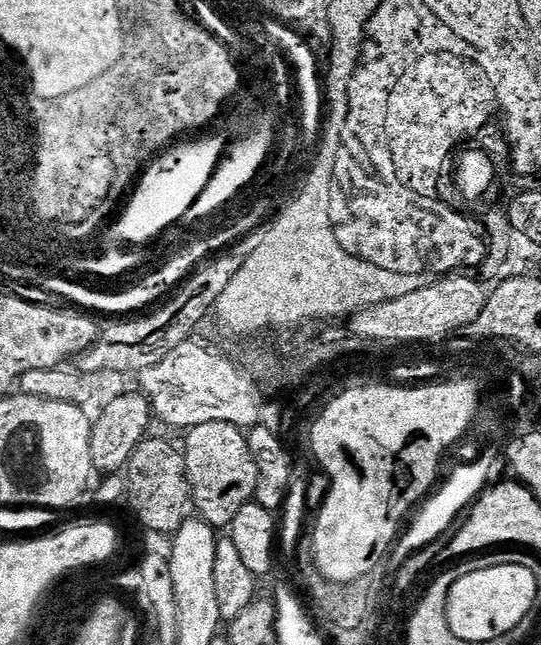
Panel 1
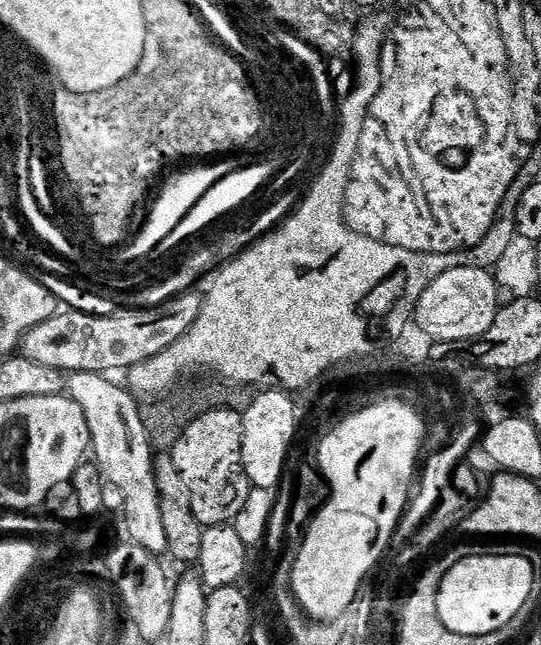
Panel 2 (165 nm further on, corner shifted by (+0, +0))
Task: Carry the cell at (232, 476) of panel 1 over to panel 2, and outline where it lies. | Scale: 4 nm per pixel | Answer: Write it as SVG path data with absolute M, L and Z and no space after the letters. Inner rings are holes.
M230 409L210 411L187 426L170 450L192 497L194 516L204 528L229 525L235 521L251 492L252 487L241 462L241 418L241 413Z

